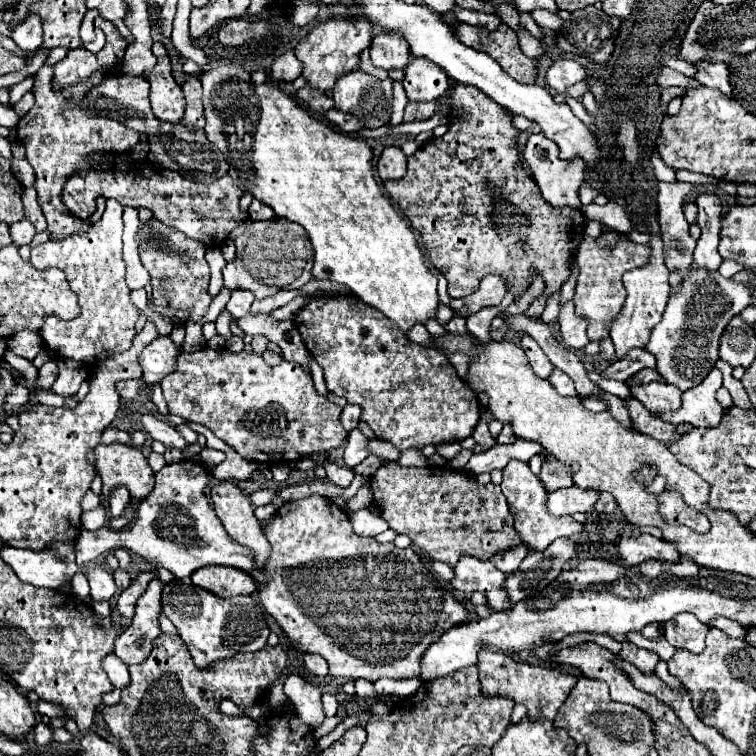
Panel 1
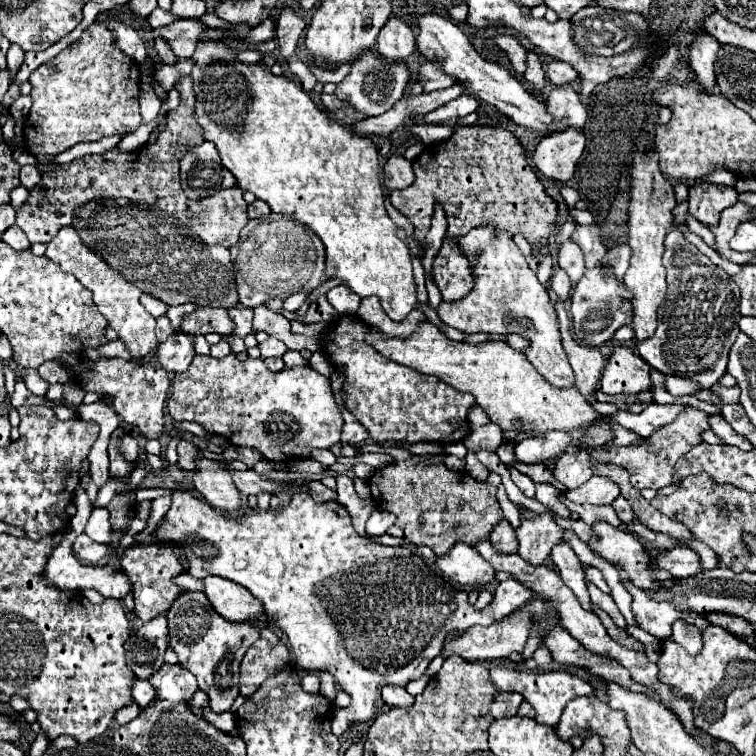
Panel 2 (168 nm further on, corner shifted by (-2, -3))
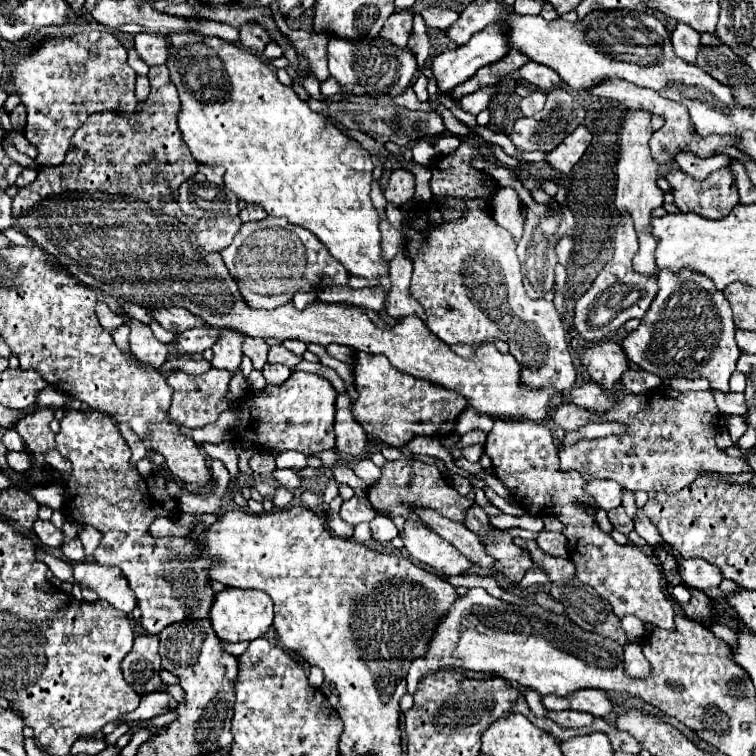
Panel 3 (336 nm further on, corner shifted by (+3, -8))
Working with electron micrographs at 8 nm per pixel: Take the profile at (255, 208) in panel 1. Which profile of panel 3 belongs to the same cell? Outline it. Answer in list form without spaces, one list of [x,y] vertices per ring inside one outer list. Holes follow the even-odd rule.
[[[245,206],[241,212],[239,212],[239,216],[241,216],[241,220],[243,222],[253,222],[253,220],[263,220],[265,216],[267,216],[267,212],[263,210],[263,208],[259,208],[259,206]]]

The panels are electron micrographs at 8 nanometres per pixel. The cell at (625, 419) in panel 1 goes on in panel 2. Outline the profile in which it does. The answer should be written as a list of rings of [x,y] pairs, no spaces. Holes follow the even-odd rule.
[[[562,301],[556,303],[556,313],[558,313],[558,321],[560,321],[562,345],[568,355],[568,361],[576,373],[576,387],[586,399],[594,399],[594,389],[598,389],[600,373],[604,369],[604,359],[596,347],[586,347],[586,345],[580,345],[574,341],[574,337],[570,333],[570,317],[568,317],[566,305]]]

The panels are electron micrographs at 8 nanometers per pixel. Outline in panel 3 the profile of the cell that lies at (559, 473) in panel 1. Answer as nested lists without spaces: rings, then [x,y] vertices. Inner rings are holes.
[[[619,384],[607,394],[619,394],[621,404],[615,404],[607,414],[599,416],[575,404],[563,404],[553,412],[553,422],[563,430],[575,430],[591,420],[619,420],[631,424],[627,436],[605,436],[603,440],[581,440],[571,448],[559,450],[561,470],[579,470],[587,481],[605,478],[617,480],[627,490],[645,492],[679,492],[697,478],[701,470],[749,472],[751,466],[741,458],[729,458],[715,444],[715,434],[719,432],[719,408],[711,398],[711,392],[677,392],[669,386],[659,386],[649,394],[625,396]]]

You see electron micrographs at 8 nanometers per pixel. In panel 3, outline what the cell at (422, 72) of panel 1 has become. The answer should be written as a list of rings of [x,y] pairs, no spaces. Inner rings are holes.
[[[487,26],[483,32],[477,32],[465,46],[437,54],[429,68],[435,76],[437,88],[441,92],[449,92],[457,84],[469,80],[481,66],[497,62],[507,52],[509,44],[503,40],[503,32],[499,32],[499,28]]]

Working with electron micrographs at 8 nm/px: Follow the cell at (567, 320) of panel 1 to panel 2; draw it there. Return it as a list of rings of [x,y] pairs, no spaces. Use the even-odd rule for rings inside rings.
[[[586,269],[586,273],[578,281],[578,285],[574,287],[572,305],[570,305],[576,341],[580,341],[588,347],[596,347],[596,345],[612,339],[614,333],[622,325],[626,325],[628,319],[632,319],[632,311],[630,313],[620,311],[620,305],[626,299],[632,301],[632,291],[628,291],[628,287],[624,287],[624,283],[620,283],[614,277],[614,273],[610,273],[608,269]]]

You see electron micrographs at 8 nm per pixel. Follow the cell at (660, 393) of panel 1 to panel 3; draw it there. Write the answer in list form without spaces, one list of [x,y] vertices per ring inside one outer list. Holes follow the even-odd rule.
[[[601,342],[581,350],[581,362],[589,376],[603,388],[613,388],[623,372],[629,370],[629,360],[623,348],[615,342]]]

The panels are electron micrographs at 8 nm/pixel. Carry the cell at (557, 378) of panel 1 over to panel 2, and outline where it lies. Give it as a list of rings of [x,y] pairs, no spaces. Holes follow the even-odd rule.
[[[480,225],[468,235],[456,239],[456,245],[472,265],[474,287],[460,301],[442,301],[436,309],[440,321],[448,327],[460,329],[466,335],[518,333],[530,341],[524,355],[548,383],[554,387],[574,385],[575,374],[560,343],[558,319],[554,305],[550,303],[548,289],[536,279],[536,273],[528,267],[512,237],[506,231],[494,229],[492,225]]]

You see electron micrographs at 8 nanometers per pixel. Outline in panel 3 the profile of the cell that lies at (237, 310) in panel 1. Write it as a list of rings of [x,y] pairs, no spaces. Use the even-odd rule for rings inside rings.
[[[223,328],[217,342],[213,344],[213,358],[211,364],[215,368],[227,368],[229,372],[235,372],[241,364],[241,344],[245,336],[241,332],[235,332],[231,328]]]

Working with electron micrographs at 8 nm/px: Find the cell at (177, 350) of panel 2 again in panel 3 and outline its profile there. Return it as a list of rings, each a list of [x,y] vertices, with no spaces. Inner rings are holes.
[[[193,328],[183,334],[179,334],[173,342],[177,354],[191,358],[193,354],[201,354],[203,350],[211,348],[215,344],[215,336],[219,336],[217,328]]]

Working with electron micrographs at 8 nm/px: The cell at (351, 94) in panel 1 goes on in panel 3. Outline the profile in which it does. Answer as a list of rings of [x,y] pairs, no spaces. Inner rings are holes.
[[[379,36],[371,38],[371,40],[361,40],[359,44],[349,44],[345,40],[331,38],[329,72],[339,82],[343,92],[379,100],[381,96],[395,98],[399,94],[403,94],[417,72],[417,62],[415,62],[415,56],[411,54],[411,50],[395,48],[393,44],[387,44]]]

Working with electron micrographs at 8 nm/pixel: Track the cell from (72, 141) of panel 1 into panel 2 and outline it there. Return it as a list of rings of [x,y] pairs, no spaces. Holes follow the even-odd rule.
[[[92,23],[82,37],[30,75],[32,109],[26,127],[26,149],[46,163],[80,141],[98,141],[120,131],[132,133],[142,117],[138,105],[140,67],[116,45],[114,33]]]

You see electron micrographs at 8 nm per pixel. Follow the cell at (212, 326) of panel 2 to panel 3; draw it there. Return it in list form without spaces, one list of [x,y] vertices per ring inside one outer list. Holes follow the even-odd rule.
[[[171,306],[171,308],[163,308],[163,310],[151,310],[151,316],[169,332],[185,332],[191,328],[207,328],[207,324],[203,324],[203,320],[199,320],[199,316],[193,316],[191,312],[187,312],[187,308],[179,308],[179,306]]]

